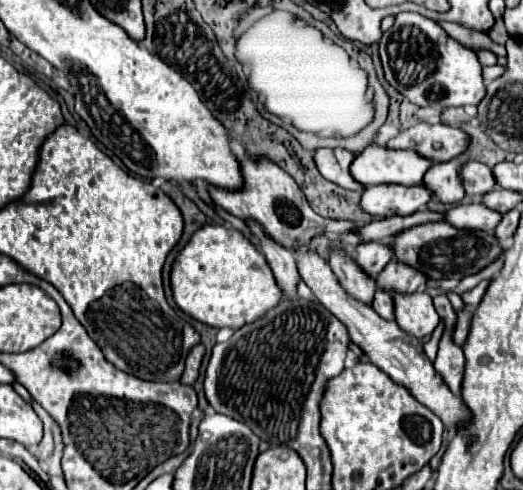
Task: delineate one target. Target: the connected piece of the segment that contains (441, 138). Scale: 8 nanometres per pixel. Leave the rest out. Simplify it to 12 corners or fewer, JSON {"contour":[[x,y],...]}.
{"contour":[[446,124],[400,130],[386,148],[410,148],[430,162],[462,154],[468,136]]}

